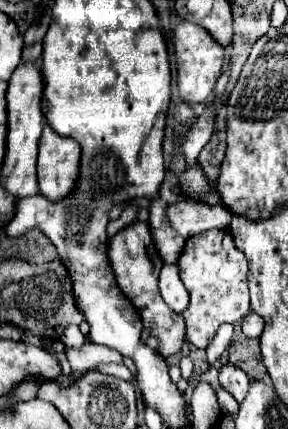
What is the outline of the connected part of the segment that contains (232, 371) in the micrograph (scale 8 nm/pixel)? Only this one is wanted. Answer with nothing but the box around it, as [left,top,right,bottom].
[220,364,250,402]

